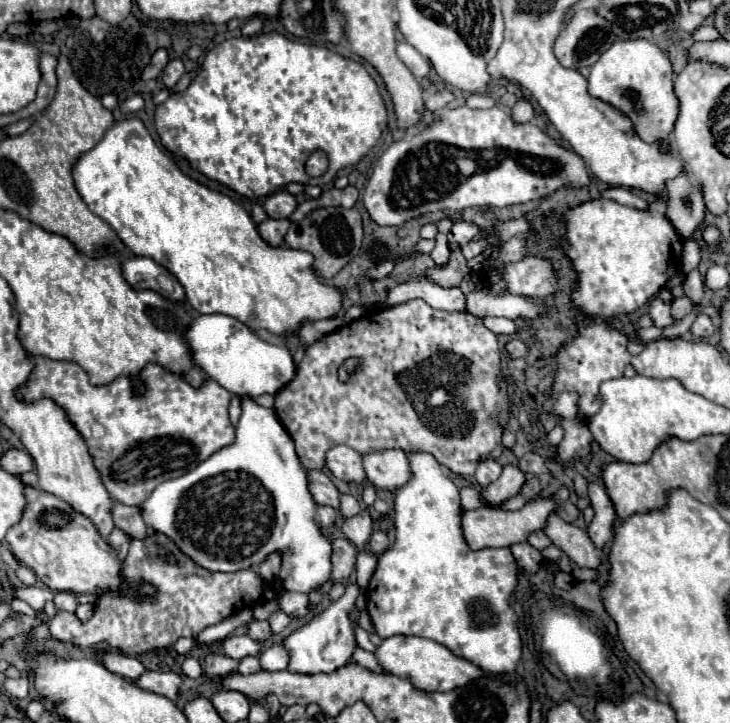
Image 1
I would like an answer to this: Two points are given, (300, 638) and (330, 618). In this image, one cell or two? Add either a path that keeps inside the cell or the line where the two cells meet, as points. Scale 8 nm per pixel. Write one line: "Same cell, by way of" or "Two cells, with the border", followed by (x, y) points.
Same cell, by way of (316, 633)

